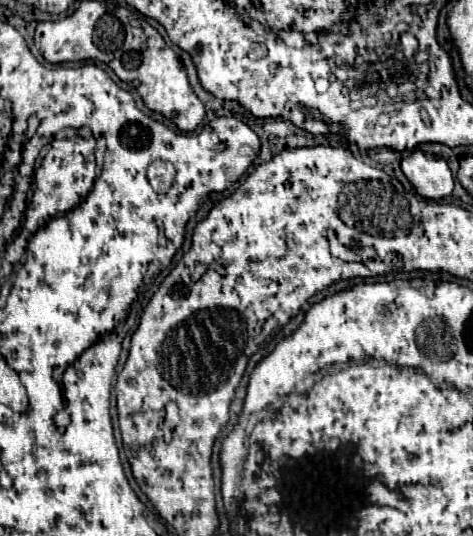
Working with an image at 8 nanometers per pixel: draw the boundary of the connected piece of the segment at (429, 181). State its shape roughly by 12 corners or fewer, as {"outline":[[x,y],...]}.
{"outline":[[420,149],[405,155],[401,169],[425,199],[453,193],[445,159]]}

